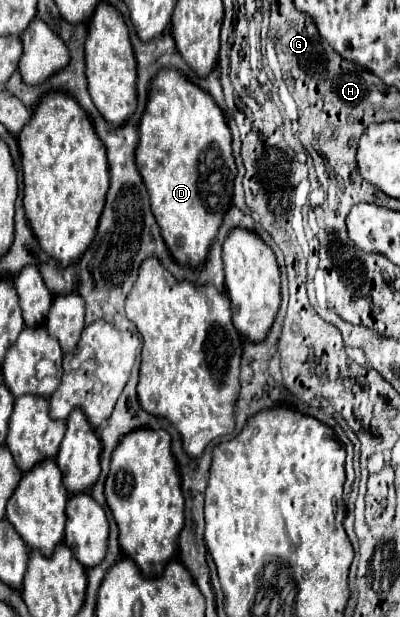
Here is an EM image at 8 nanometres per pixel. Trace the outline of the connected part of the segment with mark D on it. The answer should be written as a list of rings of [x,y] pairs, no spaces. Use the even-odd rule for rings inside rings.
[[[163,68],[151,80],[151,96],[139,124],[139,144],[135,150],[135,164],[143,176],[145,188],[151,196],[153,216],[161,228],[161,236],[171,256],[181,266],[199,266],[205,262],[209,246],[217,236],[221,220],[231,206],[233,178],[237,174],[231,156],[231,132],[225,116],[215,100],[199,86],[189,82],[179,70]]]

